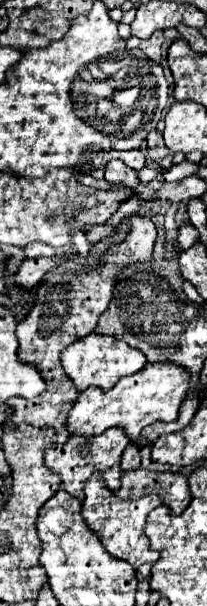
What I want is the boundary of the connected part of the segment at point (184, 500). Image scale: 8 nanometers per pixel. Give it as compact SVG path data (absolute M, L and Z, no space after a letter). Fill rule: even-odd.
M145 468L127 470L121 476L121 488L117 492L123 500L133 500L145 494L159 494L163 502L173 510L181 512L189 506L191 492L187 476L181 472L153 472Z

